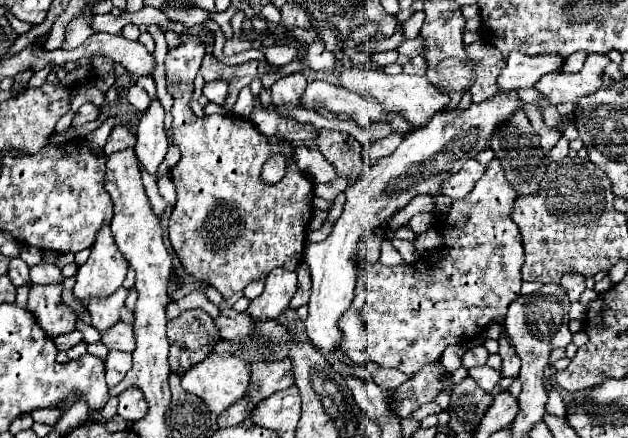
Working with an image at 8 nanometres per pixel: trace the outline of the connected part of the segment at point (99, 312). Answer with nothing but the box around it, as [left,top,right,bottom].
[89,288,127,332]

